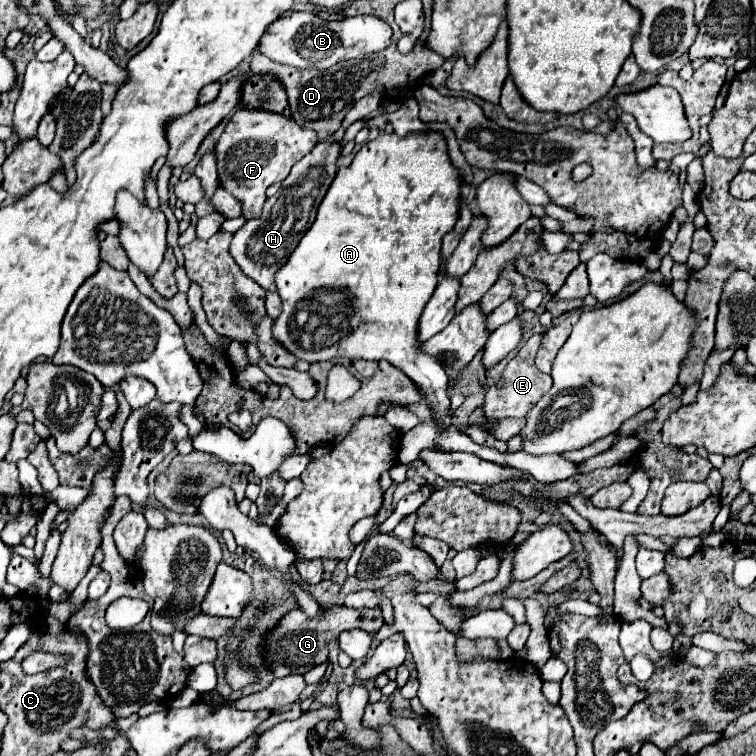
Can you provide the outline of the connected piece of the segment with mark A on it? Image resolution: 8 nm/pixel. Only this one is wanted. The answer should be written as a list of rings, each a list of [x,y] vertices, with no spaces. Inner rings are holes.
[[[432,130],[432,136],[396,136],[396,132],[392,132],[392,134],[380,134],[376,140],[372,140],[372,142],[368,142],[368,144],[364,144],[362,148],[360,148],[360,152],[354,156],[354,160],[352,160],[352,164],[350,166],[346,166],[346,168],[338,168],[338,172],[336,172],[336,178],[334,178],[334,182],[330,184],[330,188],[328,188],[328,192],[326,192],[326,196],[324,196],[324,200],[320,202],[320,206],[318,206],[318,214],[316,214],[316,220],[314,220],[314,224],[310,226],[310,230],[304,234],[304,238],[300,240],[300,244],[296,246],[296,250],[292,252],[292,256],[288,258],[288,262],[280,268],[280,272],[276,272],[276,286],[278,286],[278,294],[280,294],[280,298],[282,298],[282,314],[276,318],[276,322],[274,322],[274,338],[278,340],[278,342],[282,342],[282,346],[286,346],[292,354],[298,354],[298,358],[300,360],[306,360],[306,362],[318,362],[318,360],[332,360],[332,358],[340,358],[340,356],[346,356],[346,358],[350,358],[350,360],[358,360],[358,358],[364,358],[364,360],[388,360],[390,364],[394,364],[396,368],[400,368],[408,378],[412,378],[414,382],[416,382],[416,386],[420,386],[420,390],[424,392],[424,396],[426,396],[426,400],[430,402],[430,408],[432,408],[432,412],[434,412],[434,416],[436,416],[436,420],[440,420],[444,426],[448,426],[450,424],[450,398],[448,398],[448,394],[446,394],[446,384],[448,384],[448,376],[444,376],[444,368],[440,366],[440,364],[436,364],[436,360],[432,358],[432,356],[422,356],[422,342],[418,340],[418,320],[420,320],[420,316],[422,316],[422,310],[424,310],[424,306],[426,306],[426,302],[430,300],[430,296],[432,296],[432,292],[434,292],[434,288],[436,288],[436,284],[438,284],[438,270],[440,270],[440,246],[442,246],[442,238],[444,238],[444,234],[448,234],[450,232],[450,228],[456,224],[456,220],[458,220],[458,216],[460,216],[460,204],[462,204],[462,188],[464,188],[464,180],[462,180],[462,172],[452,164],[452,160],[450,160],[450,156],[448,156],[448,142],[446,142],[446,136],[442,134],[442,132],[438,132],[438,130]],[[324,286],[330,286],[330,288],[348,288],[352,294],[354,294],[354,314],[352,314],[352,304],[350,306],[346,306],[346,308],[318,308],[318,300],[314,300],[316,296],[312,296],[312,292],[314,290],[318,290],[318,288],[324,288]],[[312,296],[312,300],[308,300],[308,304],[300,304],[300,316],[308,316],[308,332],[312,332],[312,340],[316,340],[314,344],[302,344],[300,342],[300,338],[292,332],[292,326],[290,326],[290,320],[292,320],[292,314],[294,314],[294,310],[296,310],[296,304],[302,300],[302,298],[310,298]]]

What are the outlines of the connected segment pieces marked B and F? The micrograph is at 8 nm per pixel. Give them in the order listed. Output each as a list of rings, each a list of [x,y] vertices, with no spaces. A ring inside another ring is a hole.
[[[292,12],[268,26],[260,40],[260,52],[280,64],[296,68],[332,68],[338,62],[382,52],[392,42],[392,28],[378,16],[352,16],[342,20],[324,20],[312,12]]]
[[[240,106],[228,120],[214,148],[220,184],[242,202],[242,214],[246,218],[256,218],[266,202],[266,188],[274,182],[282,182],[290,174],[290,168],[312,152],[316,142],[316,132],[300,128],[290,116],[276,116],[276,112],[260,112],[260,108]]]

